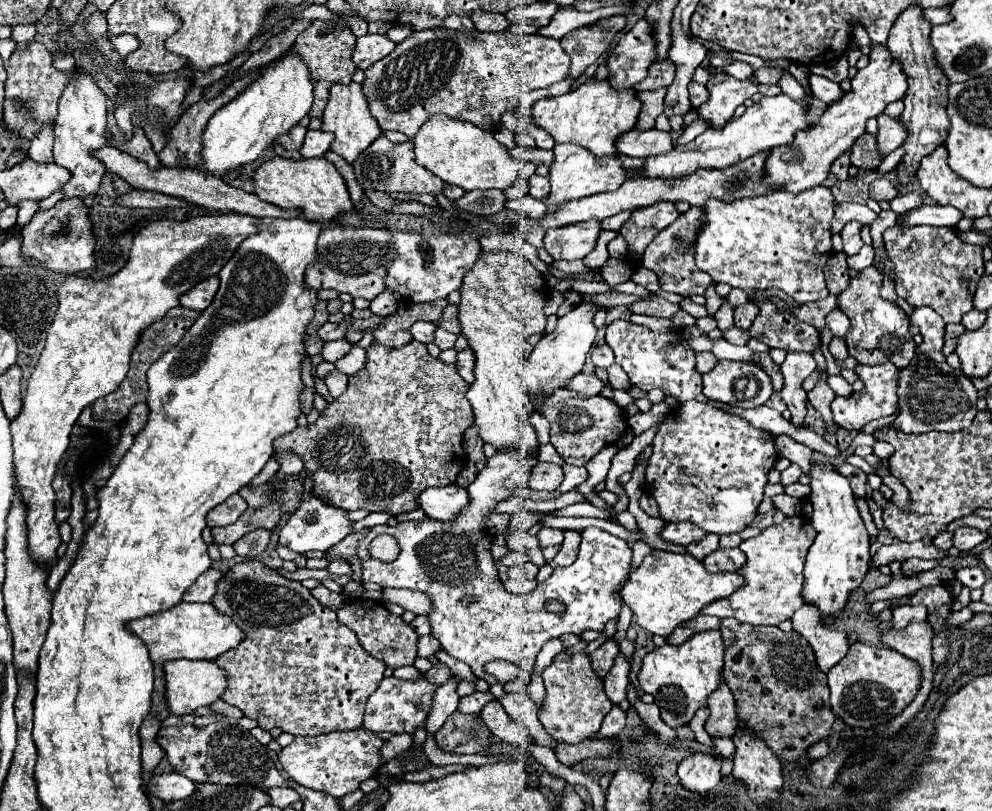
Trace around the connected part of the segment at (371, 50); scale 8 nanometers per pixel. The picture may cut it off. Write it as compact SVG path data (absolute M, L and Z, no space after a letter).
M363 35L357 39L357 45L353 49L353 61L359 69L371 67L375 61L387 57L395 49L395 43L387 39L385 35Z

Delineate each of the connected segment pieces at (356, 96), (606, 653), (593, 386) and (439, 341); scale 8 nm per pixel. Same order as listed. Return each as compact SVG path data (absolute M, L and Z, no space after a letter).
M351 81L349 85L341 85L335 83L329 91L329 101L323 113L323 131L331 131L335 135L333 143L331 143L331 151L339 153L347 163L351 163L353 159L357 159L359 153L363 153L367 149L369 143L373 143L379 135L381 129L377 125L377 121L371 117L369 107L367 107L367 97L361 91L361 85Z
M609 639L605 641L597 651L593 651L591 655L591 665L593 665L593 671L599 675L599 677L605 677L609 673L609 669L613 667L615 663L615 657L617 657L617 641L615 639Z
M579 373L579 375L575 375L569 381L567 389L573 389L573 391L577 391L581 395L599 395L605 389L605 385L607 383L601 381L601 379L597 379L593 373L591 375L589 373Z
M439 327L439 329L435 331L435 341L433 341L433 343L443 351L443 349L451 349L453 343L455 343L455 339L457 339L457 337L455 337L453 333L449 333L449 331L445 331L445 329Z

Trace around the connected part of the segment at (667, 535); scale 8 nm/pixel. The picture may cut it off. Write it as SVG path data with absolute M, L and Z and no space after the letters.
M667 523L665 529L661 531L661 537L669 543L683 545L687 547L693 541L701 541L707 533L703 529L697 529L697 525L691 523Z

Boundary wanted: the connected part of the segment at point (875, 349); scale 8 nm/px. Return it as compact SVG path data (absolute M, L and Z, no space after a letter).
M871 265L857 277L853 277L847 289L839 293L837 307L851 321L849 333L845 333L845 345L849 349L849 355L855 357L861 365L879 365L891 361L893 365L897 365L897 369L905 369L915 355L915 343L909 333L909 317L895 303L879 297L881 278L880 272Z

